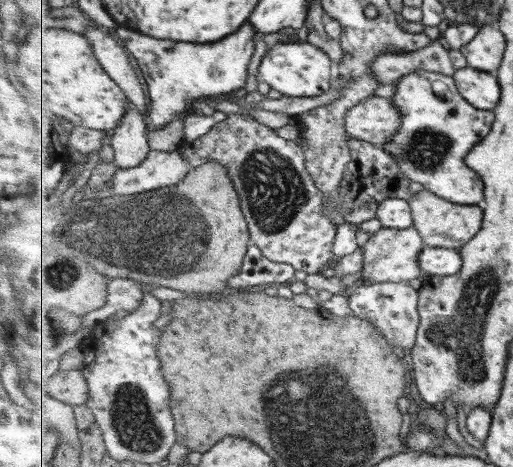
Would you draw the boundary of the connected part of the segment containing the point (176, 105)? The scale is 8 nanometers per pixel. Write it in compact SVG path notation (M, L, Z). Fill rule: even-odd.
M247 23L247 27L241 27L237 33L228 35L226 38L213 43L191 43L170 39L157 39L155 36L144 34L134 29L120 26L114 30L117 38L127 51L130 51L138 61L138 66L149 90L151 107L149 114L145 116L145 125L148 130L163 129L165 125L178 117L183 117L193 111L197 104L207 98L224 98L232 95L236 90L241 90L249 77L249 65L255 55L255 35L258 29Z

